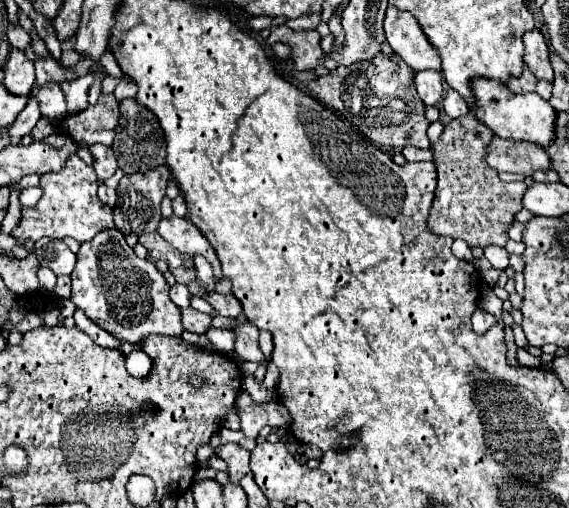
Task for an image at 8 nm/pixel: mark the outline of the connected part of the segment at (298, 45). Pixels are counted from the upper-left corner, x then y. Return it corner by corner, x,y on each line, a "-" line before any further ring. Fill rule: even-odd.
271,26
269,42
285,42
293,48
291,58
299,72
317,68
319,60
323,58
323,50
319,46
319,34
315,30
309,32
293,32
287,26

